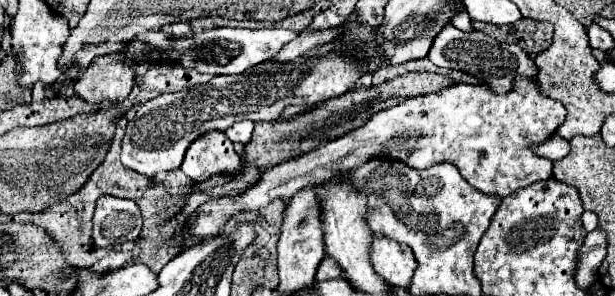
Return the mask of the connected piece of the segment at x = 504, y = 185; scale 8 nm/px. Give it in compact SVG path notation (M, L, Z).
M523 77L515 81L513 91L507 95L495 95L481 85L451 85L439 93L411 97L387 111L375 113L365 125L345 133L341 139L325 143L291 161L267 167L261 181L237 199L223 197L205 203L187 221L187 235L181 241L185 241L183 247L191 247L221 233L229 217L239 211L259 210L277 197L287 201L297 191L323 183L337 175L337 171L357 169L369 159L401 161L419 171L437 163L453 163L459 167L461 177L477 191L503 199L521 187L553 177L553 163L539 157L531 145L539 145L555 135L565 117L567 109L559 101L543 95L533 79Z

